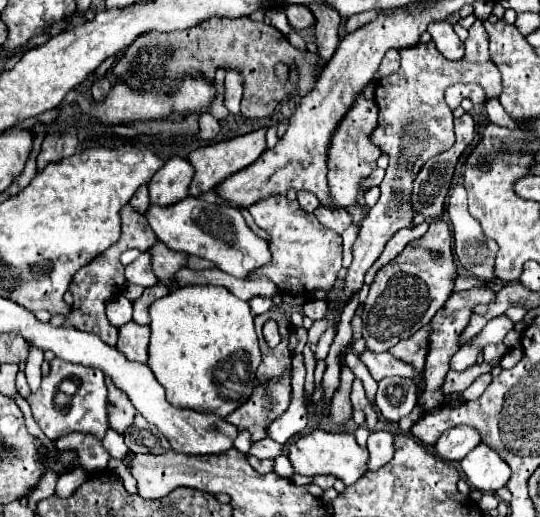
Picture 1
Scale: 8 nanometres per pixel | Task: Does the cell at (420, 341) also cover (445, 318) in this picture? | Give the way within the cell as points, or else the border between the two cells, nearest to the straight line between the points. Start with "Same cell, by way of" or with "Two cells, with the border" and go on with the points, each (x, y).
Two cells, with the border (422, 373), (423, 368), (425, 367), (426, 357), (428, 356), (428, 351), (430, 348), (430, 335), (433, 331), (433, 325), (431, 324), (431, 322)

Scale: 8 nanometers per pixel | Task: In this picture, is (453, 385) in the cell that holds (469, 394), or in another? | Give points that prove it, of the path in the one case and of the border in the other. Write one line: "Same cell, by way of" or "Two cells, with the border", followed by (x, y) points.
Two cells, with the border (462, 394), (470, 385), (472, 385), (472, 383), (474, 383), (476, 379), (478, 379), (478, 377), (480, 377), (480, 375), (490, 374)

